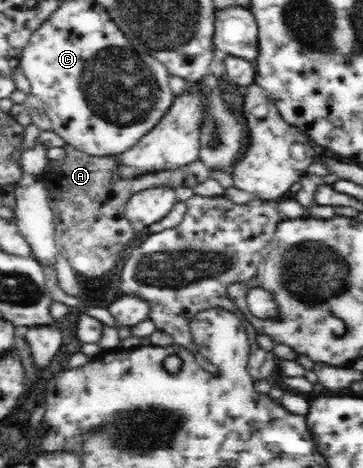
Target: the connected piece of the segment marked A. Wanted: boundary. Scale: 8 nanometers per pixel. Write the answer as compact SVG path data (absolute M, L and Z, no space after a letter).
M66 143L64 159L52 161L48 169L36 176L42 183L46 200L53 211L56 227L56 243L64 259L76 273L98 277L113 269L120 261L119 254L127 242L137 235L133 222L126 218L125 203L134 191L153 184L170 183L194 187L210 177L211 168L198 159L180 167L156 168L124 174L124 159L121 155L94 156Z

